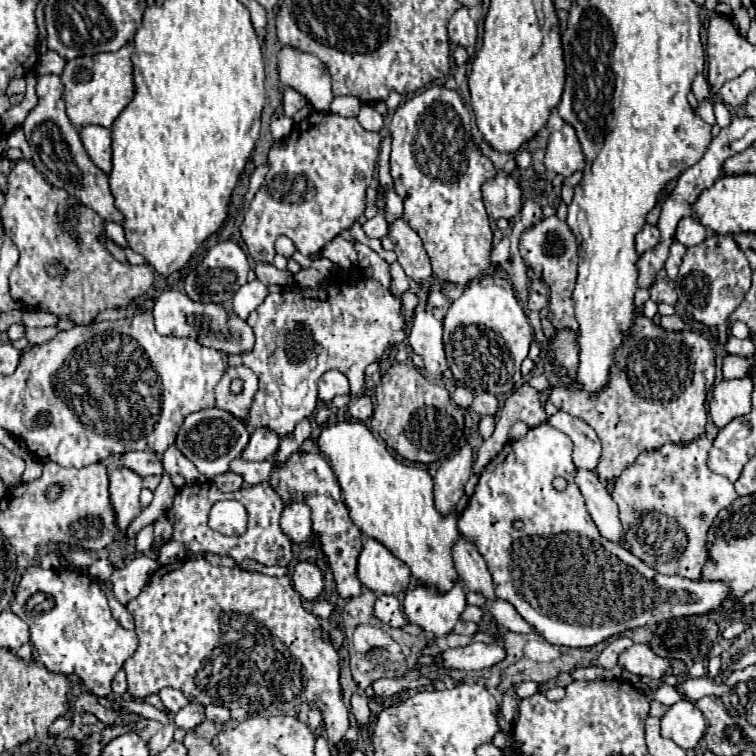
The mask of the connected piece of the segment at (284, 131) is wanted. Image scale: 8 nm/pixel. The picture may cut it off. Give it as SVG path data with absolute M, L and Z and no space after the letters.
M274 114L272 116L272 124L270 124L272 136L274 138L286 138L290 134L290 130L292 130L292 124L294 124L292 118L286 118L282 114Z

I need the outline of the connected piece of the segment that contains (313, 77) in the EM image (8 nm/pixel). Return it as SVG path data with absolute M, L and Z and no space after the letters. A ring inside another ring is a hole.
M282 46L278 52L278 74L280 82L306 96L314 110L330 110L330 72L314 54L306 54L294 46Z

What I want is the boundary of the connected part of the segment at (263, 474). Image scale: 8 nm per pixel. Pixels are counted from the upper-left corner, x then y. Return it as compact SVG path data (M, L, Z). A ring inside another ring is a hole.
M236 458L236 460L232 460L230 470L236 472L236 474L240 474L246 484L254 486L254 484L260 484L260 482L264 482L264 480L270 480L272 466L274 466L272 460L246 462L246 460L242 460L242 458Z

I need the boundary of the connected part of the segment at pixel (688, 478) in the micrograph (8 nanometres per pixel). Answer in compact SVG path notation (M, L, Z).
M696 438L688 444L664 444L658 450L642 452L618 478L612 490L612 498L620 510L620 522L626 534L626 542L630 542L630 552L646 562L650 568L658 570L660 574L682 576L688 580L698 580L702 566L706 564L708 550L706 550L706 532L714 522L716 514L730 506L738 494L734 484L728 478L714 474L706 466L706 458L710 452L712 442L708 438Z

